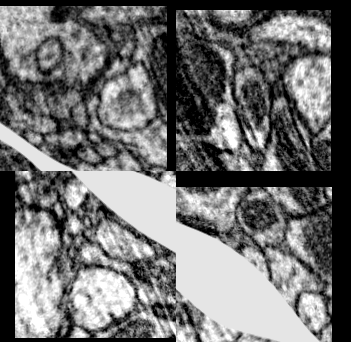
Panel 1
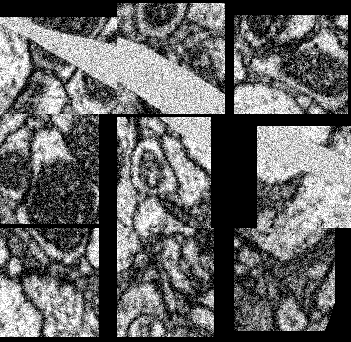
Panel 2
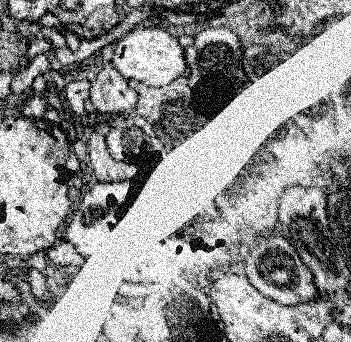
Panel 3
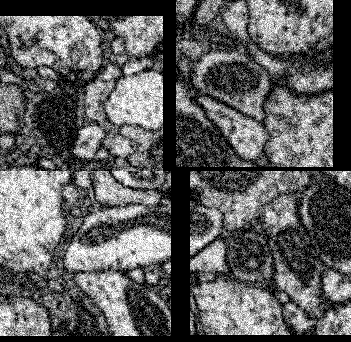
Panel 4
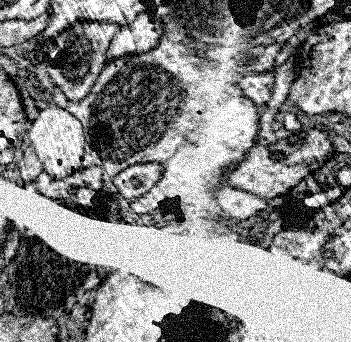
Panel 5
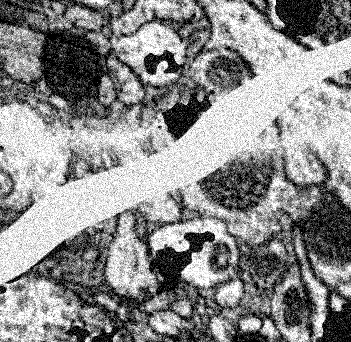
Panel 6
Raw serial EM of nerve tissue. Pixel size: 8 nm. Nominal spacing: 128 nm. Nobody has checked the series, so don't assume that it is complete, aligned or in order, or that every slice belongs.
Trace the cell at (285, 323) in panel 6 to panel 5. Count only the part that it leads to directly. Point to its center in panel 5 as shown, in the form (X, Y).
(273, 16)

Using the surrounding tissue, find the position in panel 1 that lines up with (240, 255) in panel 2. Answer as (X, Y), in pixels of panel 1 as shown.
(32, 177)

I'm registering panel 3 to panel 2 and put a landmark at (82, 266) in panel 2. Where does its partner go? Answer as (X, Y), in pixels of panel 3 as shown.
(171, 29)

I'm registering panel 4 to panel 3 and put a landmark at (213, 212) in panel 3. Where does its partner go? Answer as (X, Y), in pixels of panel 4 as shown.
(195, 197)

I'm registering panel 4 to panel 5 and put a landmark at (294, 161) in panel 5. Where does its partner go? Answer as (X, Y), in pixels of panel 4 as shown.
(128, 306)

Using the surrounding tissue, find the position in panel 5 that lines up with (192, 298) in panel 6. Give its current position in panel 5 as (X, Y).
(269, 115)

